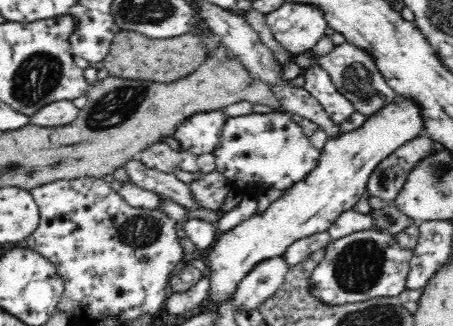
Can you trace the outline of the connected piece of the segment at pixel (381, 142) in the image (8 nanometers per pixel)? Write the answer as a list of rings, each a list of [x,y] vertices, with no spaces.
[[[410,99],[385,104],[374,116],[367,118],[357,130],[329,138],[312,172],[304,180],[293,184],[262,213],[257,212],[232,230],[216,238],[210,260],[209,308],[217,309],[232,298],[248,272],[262,262],[277,258],[301,238],[327,231],[342,212],[352,210],[354,204],[367,193],[367,182],[372,171],[403,144],[420,137],[424,118],[420,105]]]

